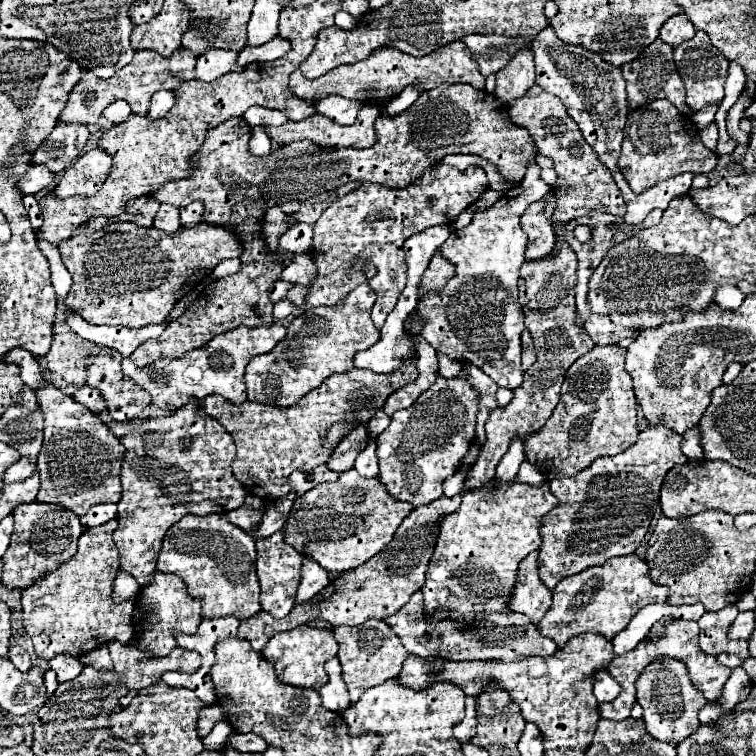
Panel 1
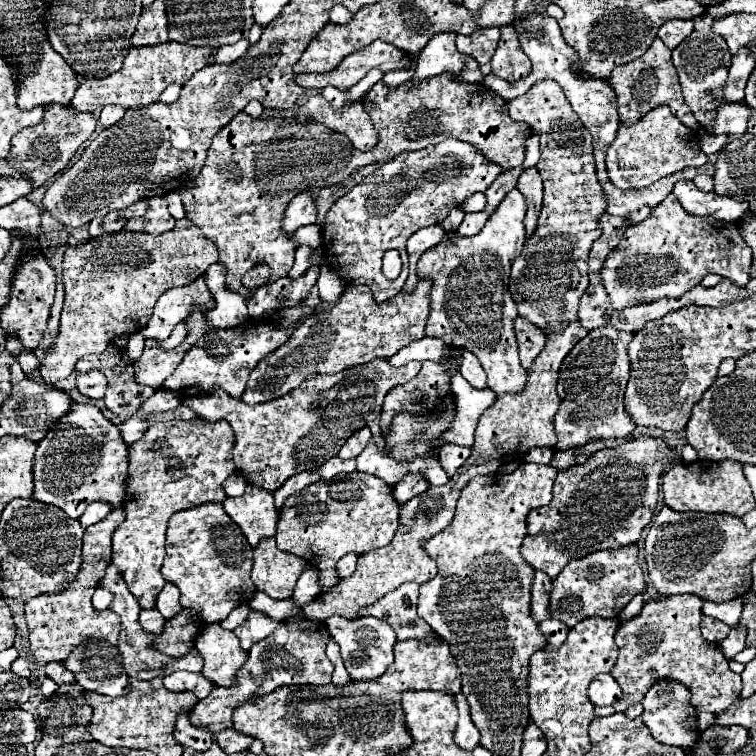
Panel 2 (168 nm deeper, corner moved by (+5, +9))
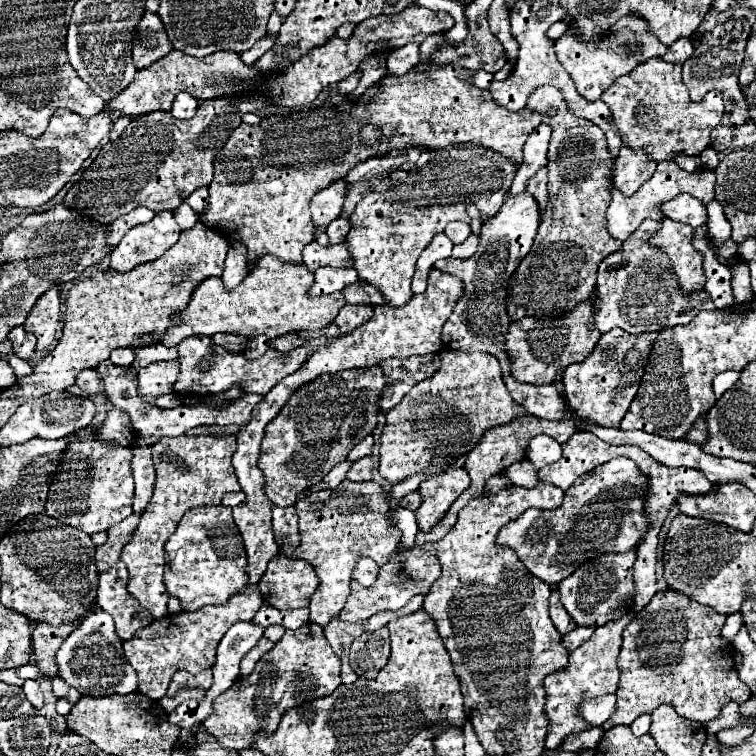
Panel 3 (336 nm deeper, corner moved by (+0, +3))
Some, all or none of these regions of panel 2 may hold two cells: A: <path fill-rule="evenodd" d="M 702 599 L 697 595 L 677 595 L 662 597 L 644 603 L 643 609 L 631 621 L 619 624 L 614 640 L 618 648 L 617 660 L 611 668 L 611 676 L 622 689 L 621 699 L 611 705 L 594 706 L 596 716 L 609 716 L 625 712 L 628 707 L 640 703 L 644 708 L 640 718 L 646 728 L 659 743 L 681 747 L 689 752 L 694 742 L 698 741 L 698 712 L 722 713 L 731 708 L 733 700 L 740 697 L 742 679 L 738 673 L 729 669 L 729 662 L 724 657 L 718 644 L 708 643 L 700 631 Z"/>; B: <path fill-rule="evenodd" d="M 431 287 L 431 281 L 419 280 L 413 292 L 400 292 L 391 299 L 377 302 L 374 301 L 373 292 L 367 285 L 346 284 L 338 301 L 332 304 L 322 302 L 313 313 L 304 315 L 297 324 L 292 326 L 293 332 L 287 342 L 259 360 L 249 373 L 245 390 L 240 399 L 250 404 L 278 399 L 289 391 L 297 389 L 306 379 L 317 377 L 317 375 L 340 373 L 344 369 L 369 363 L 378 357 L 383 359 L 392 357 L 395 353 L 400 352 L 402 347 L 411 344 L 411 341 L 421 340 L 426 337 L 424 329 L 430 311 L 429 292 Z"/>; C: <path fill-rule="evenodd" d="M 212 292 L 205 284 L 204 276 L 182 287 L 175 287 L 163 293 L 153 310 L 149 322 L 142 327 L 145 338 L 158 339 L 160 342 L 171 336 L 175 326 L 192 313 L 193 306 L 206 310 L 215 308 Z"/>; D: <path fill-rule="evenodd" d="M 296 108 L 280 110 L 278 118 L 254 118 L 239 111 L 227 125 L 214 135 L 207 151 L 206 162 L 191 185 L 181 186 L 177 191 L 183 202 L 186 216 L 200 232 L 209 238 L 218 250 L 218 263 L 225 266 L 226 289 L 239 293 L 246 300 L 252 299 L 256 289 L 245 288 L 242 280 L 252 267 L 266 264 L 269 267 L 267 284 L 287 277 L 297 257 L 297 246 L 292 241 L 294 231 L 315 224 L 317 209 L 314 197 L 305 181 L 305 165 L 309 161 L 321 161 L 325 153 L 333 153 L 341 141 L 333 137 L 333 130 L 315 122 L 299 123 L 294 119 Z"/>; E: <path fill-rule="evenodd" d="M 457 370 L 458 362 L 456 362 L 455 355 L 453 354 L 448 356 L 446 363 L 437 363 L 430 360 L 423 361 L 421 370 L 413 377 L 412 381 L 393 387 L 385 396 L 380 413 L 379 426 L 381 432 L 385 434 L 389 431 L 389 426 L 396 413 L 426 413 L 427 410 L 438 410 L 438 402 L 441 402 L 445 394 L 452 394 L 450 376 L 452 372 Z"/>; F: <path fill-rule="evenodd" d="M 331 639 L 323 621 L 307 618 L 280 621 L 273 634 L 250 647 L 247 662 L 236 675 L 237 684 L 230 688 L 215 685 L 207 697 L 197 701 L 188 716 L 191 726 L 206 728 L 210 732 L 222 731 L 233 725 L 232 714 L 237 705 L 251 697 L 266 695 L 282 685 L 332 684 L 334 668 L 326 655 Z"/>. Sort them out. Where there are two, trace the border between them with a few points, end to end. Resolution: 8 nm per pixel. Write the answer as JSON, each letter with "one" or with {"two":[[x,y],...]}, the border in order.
{"A":{"two":[[640,702],[644,692],[657,679],[672,678],[689,689],[690,700],[698,711]]},"B":"one","C":"one","D":{"two":[[308,191],[300,192],[285,206],[280,221],[280,228],[290,236]]},"E":"one","F":"one"}

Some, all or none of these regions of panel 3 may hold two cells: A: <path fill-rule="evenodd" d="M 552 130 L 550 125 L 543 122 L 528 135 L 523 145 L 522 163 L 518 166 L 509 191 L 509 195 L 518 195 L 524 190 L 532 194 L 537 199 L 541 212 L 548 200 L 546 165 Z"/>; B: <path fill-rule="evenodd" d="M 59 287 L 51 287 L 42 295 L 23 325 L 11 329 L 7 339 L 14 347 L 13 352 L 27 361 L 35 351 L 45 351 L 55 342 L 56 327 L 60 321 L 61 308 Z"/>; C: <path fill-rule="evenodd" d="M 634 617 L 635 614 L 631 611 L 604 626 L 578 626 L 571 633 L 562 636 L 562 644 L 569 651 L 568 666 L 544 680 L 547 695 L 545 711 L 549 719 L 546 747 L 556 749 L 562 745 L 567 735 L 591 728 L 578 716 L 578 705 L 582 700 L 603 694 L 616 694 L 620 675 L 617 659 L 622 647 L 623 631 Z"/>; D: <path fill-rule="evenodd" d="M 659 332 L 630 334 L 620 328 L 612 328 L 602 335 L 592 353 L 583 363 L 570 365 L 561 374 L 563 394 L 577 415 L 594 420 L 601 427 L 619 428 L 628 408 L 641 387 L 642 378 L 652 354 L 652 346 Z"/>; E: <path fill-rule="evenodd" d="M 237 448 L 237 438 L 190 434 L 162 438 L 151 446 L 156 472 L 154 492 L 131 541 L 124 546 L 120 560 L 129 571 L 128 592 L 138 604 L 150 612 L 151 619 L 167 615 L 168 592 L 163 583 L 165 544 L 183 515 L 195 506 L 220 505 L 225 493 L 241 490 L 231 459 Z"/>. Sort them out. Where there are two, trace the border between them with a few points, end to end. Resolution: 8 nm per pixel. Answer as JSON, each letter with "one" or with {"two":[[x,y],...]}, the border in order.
{"A":{"two":[[545,166],[542,166],[525,182],[525,189]]},"B":{"two":[[23,325],[23,328],[36,340],[35,350]]},"C":{"two":[[597,626],[585,642],[569,652]]},"D":"one","E":"one"}

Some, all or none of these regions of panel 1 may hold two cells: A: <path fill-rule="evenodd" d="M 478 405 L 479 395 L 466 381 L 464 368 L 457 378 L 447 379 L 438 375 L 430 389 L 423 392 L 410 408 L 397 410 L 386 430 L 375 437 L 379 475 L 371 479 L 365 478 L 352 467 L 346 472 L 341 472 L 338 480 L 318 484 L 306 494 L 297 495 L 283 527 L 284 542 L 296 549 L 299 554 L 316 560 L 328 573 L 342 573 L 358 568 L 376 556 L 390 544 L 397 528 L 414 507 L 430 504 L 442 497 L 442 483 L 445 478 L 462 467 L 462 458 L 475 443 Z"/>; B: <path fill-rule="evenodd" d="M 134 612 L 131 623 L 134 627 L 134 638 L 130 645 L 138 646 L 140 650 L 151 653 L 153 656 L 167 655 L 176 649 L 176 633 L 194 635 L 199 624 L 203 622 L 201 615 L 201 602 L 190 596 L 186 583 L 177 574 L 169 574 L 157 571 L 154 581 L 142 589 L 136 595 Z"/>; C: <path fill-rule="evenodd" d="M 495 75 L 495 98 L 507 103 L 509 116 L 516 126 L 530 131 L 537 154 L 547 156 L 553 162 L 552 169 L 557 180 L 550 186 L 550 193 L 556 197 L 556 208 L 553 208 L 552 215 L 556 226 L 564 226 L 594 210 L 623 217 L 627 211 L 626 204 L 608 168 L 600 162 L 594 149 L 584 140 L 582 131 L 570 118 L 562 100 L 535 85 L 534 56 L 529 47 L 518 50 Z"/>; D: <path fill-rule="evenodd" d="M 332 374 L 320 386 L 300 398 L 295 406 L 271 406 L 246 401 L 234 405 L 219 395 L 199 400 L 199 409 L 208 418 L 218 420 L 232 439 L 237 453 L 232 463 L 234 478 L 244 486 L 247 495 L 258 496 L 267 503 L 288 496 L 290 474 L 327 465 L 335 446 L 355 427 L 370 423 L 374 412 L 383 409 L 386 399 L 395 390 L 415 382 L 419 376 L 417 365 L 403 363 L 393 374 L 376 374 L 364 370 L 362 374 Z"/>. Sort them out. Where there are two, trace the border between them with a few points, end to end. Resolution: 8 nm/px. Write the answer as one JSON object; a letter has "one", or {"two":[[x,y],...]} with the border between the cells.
{"A":{"two":[[377,476],[394,497],[415,506]]},"B":"one","C":{"two":[[535,85],[521,95],[507,103]]},"D":"one"}

